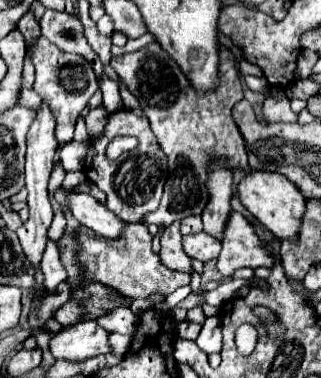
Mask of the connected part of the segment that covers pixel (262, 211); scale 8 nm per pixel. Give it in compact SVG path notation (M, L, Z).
M253 171L245 173L239 181L239 199L247 207L247 211L265 225L267 231L273 233L275 239L279 241L297 241L299 231L301 231L301 217L305 215L305 199L301 197L299 189L295 189L293 183L289 183L283 175L279 173L263 173L263 171Z

